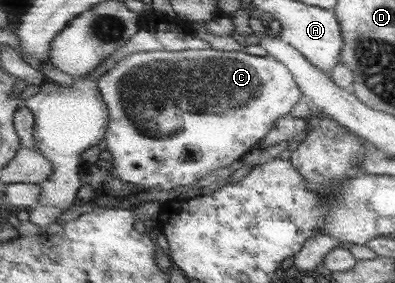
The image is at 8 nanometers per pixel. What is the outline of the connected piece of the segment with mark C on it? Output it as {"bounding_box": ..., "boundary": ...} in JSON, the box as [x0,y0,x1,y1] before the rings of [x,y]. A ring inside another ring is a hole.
{"bounding_box":[99,48,306,190],"boundary":[[[213,48],[205,50],[182,50],[179,52],[161,50],[153,52],[137,52],[131,56],[127,56],[122,60],[113,71],[99,81],[99,86],[107,103],[110,123],[107,134],[105,134],[105,142],[107,148],[112,155],[112,176],[124,180],[129,184],[134,184],[138,188],[146,190],[171,190],[187,189],[198,185],[202,178],[207,175],[213,175],[217,170],[223,168],[231,168],[234,162],[239,161],[246,154],[249,154],[253,149],[258,148],[259,144],[264,140],[267,134],[275,128],[275,124],[279,118],[287,116],[297,104],[301,101],[306,101],[302,88],[298,85],[291,70],[279,62],[277,57],[269,54],[265,56],[254,56],[253,54],[245,53],[245,50],[240,51],[225,51],[215,50]]]}

